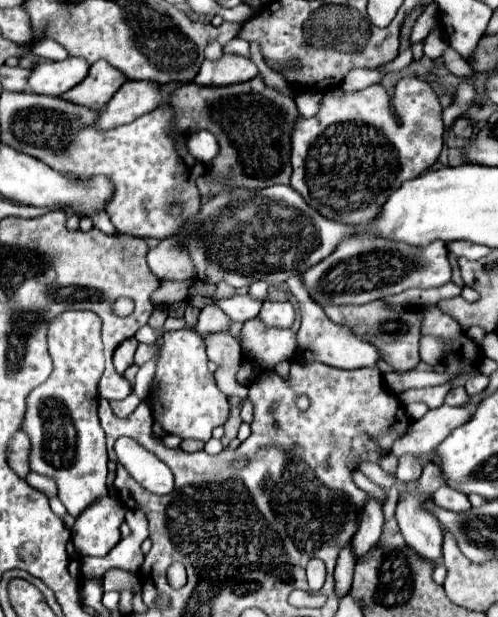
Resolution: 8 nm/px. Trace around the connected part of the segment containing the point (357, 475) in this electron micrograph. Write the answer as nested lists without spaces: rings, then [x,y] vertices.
[[[353,471],[353,483],[355,483],[359,489],[367,491],[367,493],[377,493],[377,495],[381,495],[381,501],[385,501],[385,495],[381,493],[381,489],[379,489],[377,485],[373,485],[361,471]]]

